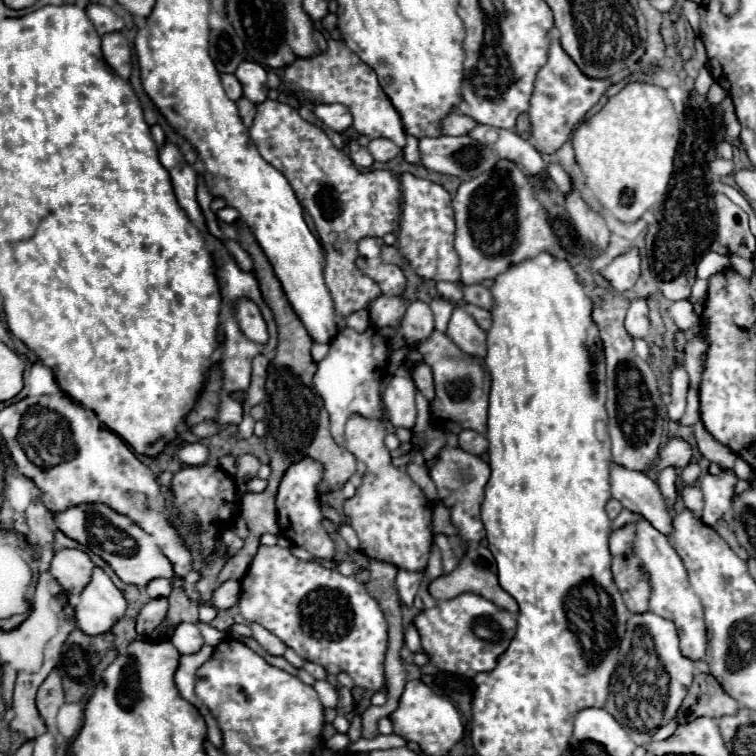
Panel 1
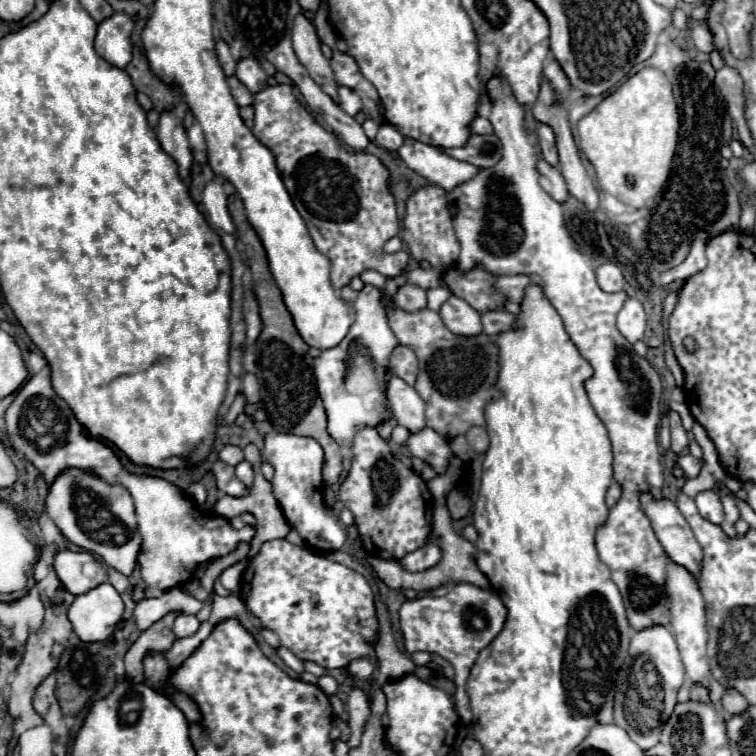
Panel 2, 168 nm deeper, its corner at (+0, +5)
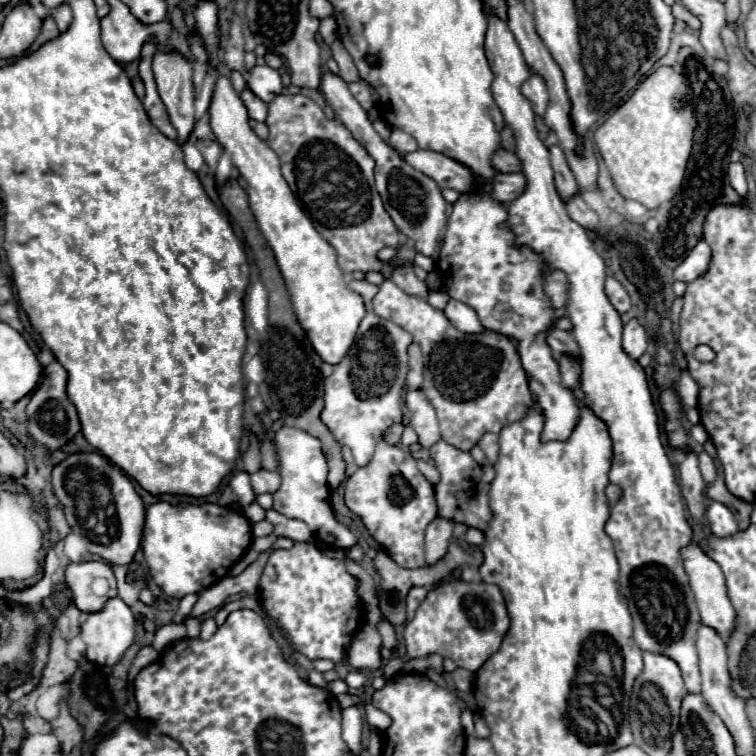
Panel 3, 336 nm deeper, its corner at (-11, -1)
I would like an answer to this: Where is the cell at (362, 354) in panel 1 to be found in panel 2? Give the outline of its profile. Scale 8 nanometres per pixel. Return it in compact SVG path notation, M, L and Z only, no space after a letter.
M365 285L363 291L353 291L351 287L341 289L341 297L347 299L355 309L355 323L351 325L347 337L333 349L323 351L315 359L315 379L319 397L327 409L329 435L339 445L351 445L355 431L361 425L379 425L389 417L385 405L385 385L379 375L387 373L389 355L397 347L397 339L387 323L387 311L381 301L381 291L373 285Z

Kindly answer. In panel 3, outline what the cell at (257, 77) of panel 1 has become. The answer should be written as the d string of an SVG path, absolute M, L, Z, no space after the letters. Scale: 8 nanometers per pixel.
M256 65L250 71L250 79L248 79L248 89L262 99L264 103L270 103L276 95L282 93L282 81L280 81L280 73L268 65Z

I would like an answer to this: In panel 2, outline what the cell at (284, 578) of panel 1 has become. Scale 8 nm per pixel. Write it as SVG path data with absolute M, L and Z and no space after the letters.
M287 539L265 541L251 559L241 579L241 599L259 617L263 627L275 631L281 645L299 659L309 659L325 669L347 667L355 659L377 661L375 643L379 621L375 597L363 575L329 561Z

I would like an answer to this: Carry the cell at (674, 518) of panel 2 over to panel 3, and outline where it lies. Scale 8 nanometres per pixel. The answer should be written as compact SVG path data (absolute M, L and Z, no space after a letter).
M690 543L684 551L682 551L682 559L684 559L684 567L686 573L690 577L690 587L696 595L696 603L698 603L698 611L700 611L700 621L708 627L712 627L722 639L728 639L734 631L734 623L736 623L736 611L728 599L726 593L726 583L724 583L724 573L720 571L718 563L712 563L712 559L696 545Z

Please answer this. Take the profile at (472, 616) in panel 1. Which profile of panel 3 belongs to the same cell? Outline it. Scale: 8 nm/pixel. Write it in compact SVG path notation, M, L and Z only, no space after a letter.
M462 579L438 583L428 591L414 619L406 623L406 654L390 659L383 668L383 676L390 679L399 673L410 659L426 657L430 653L450 657L462 669L478 671L484 665L484 661L498 651L508 627L510 619L506 613L504 597L496 585L468 583Z

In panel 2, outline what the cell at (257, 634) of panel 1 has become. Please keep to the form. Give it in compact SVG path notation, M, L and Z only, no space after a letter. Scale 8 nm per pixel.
M277 647L275 651L277 651L277 655L285 661L287 667L291 667L291 669L297 671L297 673L303 673L303 671L305 671L305 669L303 669L303 663L301 663L301 661L299 661L287 647Z

